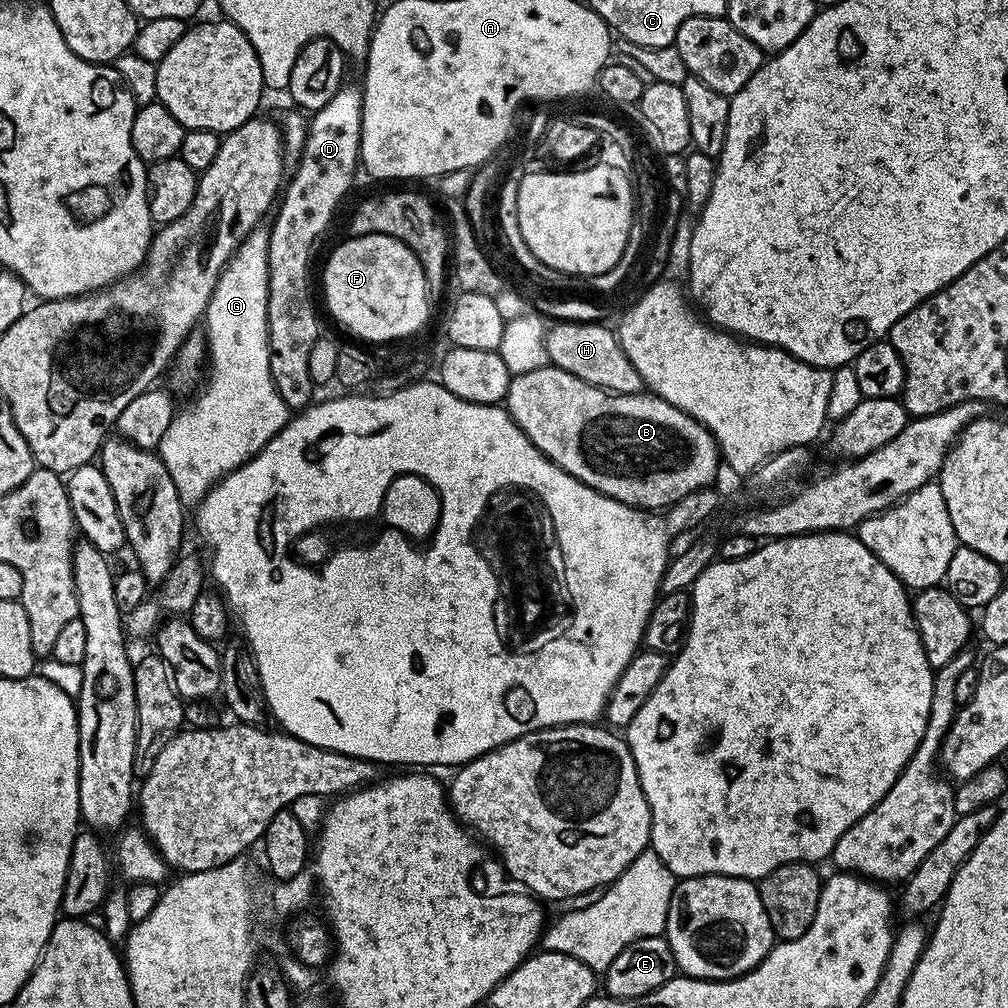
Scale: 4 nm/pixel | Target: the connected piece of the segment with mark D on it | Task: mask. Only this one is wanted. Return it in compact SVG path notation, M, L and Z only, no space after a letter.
M345 82L326 106L311 113L304 133L300 165L293 176L291 173L268 228L270 378L274 378L274 386L290 410L303 410L314 400L310 349L322 335L322 328L316 321L316 308L312 305L312 251L331 226L336 207L351 190L356 168L358 172L363 105L363 87L359 83Z

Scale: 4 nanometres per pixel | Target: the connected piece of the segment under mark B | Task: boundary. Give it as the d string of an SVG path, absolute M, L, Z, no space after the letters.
M545 366L530 370L530 374L512 377L506 407L512 421L530 442L534 442L534 446L538 446L538 450L542 450L542 454L546 454L546 458L578 478L578 482L631 508L667 510L686 498L686 494L709 487L716 471L722 468L720 445L710 430L690 418L690 414L678 410L678 406L670 406L670 402L647 390L634 394L607 392L590 382L582 382L582 378L566 370Z

